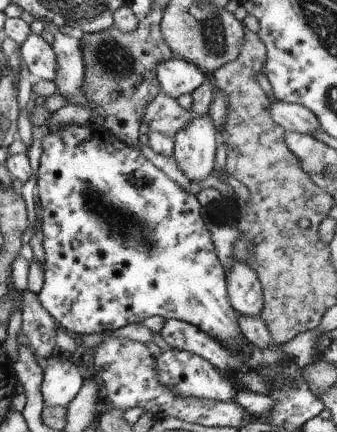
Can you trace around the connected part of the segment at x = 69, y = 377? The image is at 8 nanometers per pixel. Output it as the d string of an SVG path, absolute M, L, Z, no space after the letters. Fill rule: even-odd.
M59 353L47 357L42 370L41 395L45 406L66 406L79 391L84 379L78 367Z

